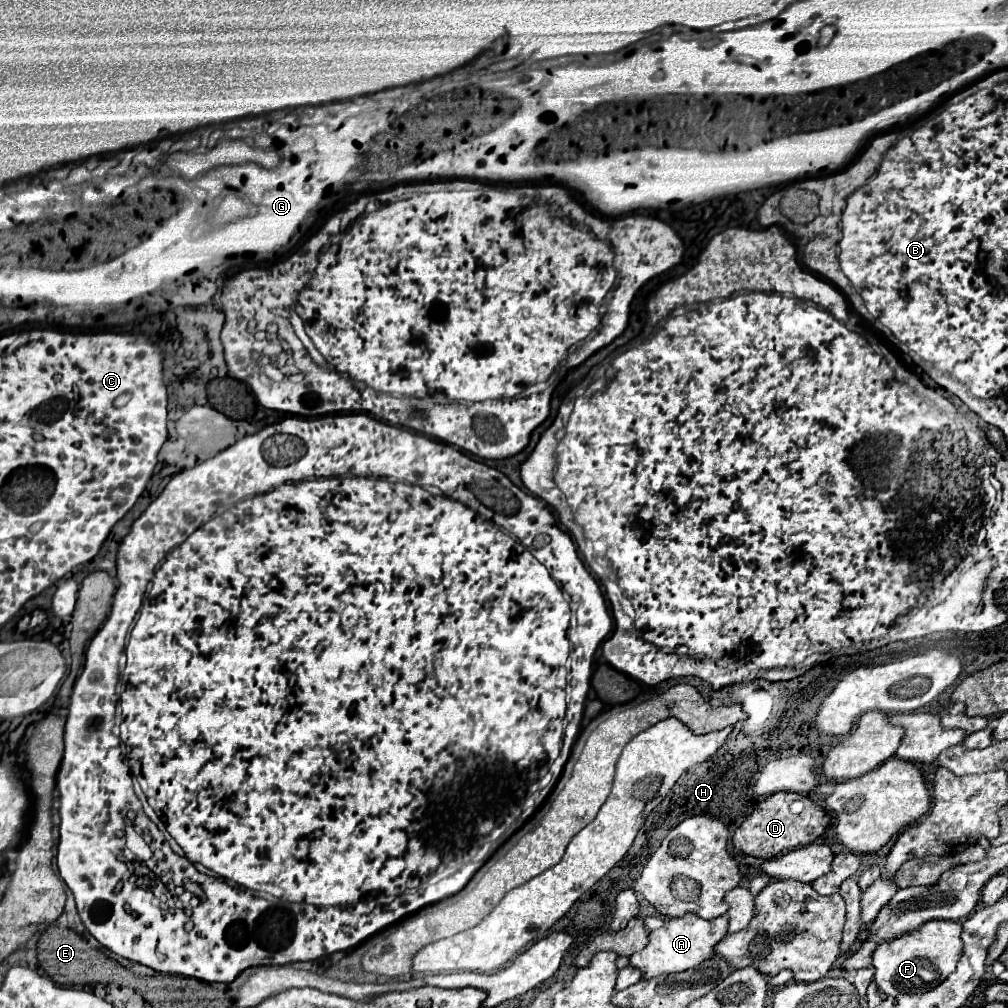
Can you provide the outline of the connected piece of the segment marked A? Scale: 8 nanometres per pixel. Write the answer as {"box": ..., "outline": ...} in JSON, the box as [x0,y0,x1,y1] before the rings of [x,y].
{"box":[630,913,728,979],"outline":[[[688,913],[684,917],[666,919],[660,929],[650,931],[648,945],[642,951],[630,955],[630,967],[644,971],[642,979],[652,979],[664,973],[678,973],[690,967],[698,967],[702,961],[714,955],[714,945],[726,935],[726,929],[728,929],[726,915],[716,919],[702,919],[694,913]]]}

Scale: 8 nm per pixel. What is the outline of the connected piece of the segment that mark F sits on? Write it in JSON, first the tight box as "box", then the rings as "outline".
{"box":[874,919,962,995],"outline":[[[932,919],[918,929],[896,937],[892,943],[880,945],[874,951],[876,983],[884,995],[900,993],[924,993],[940,985],[954,969],[962,957],[962,925],[958,921]]]}

